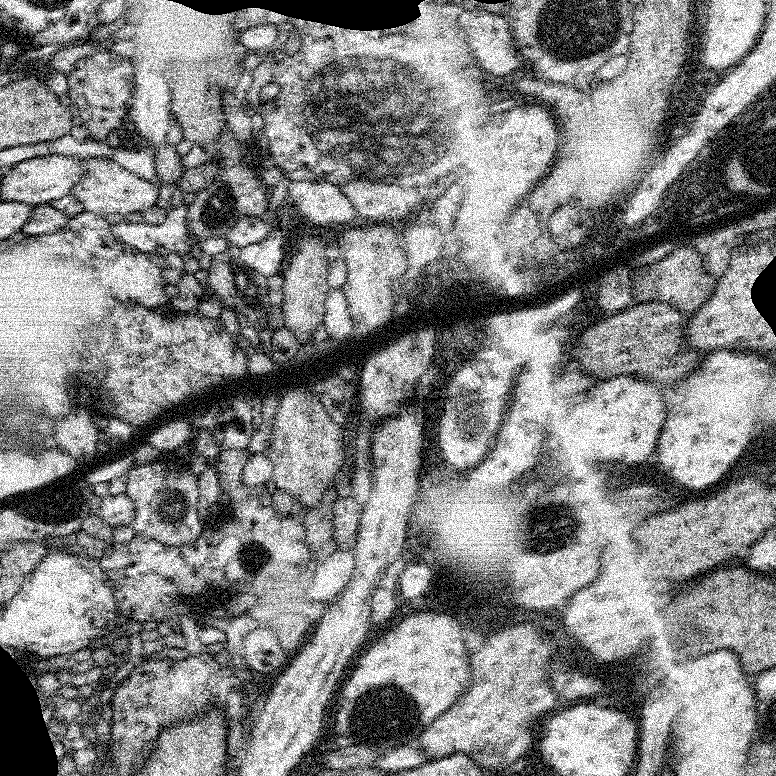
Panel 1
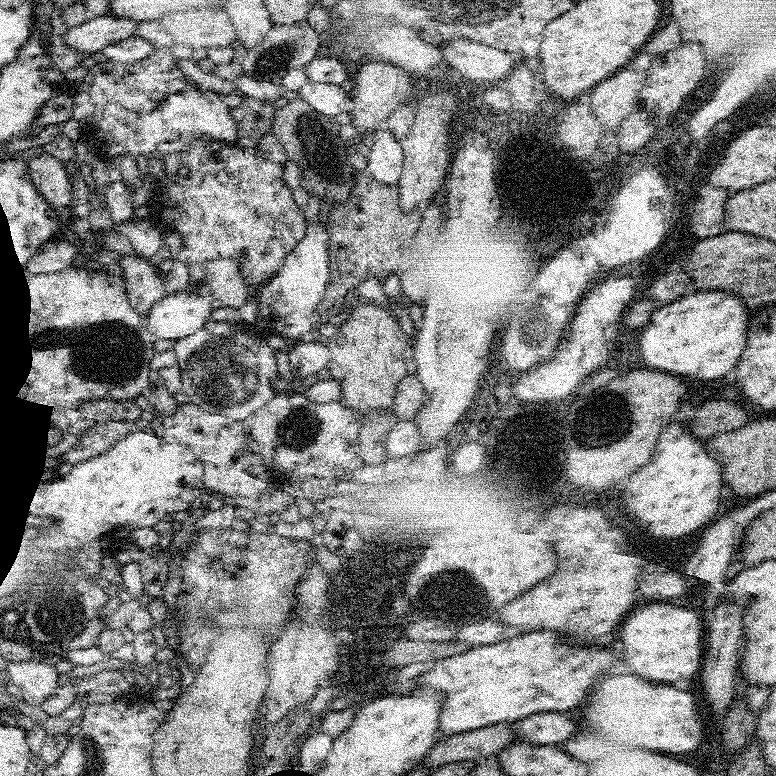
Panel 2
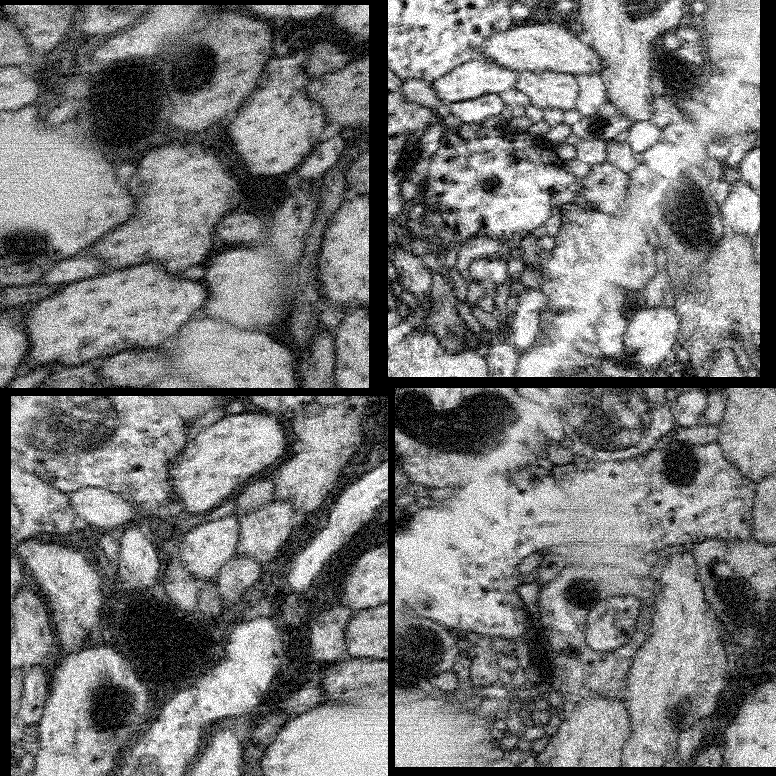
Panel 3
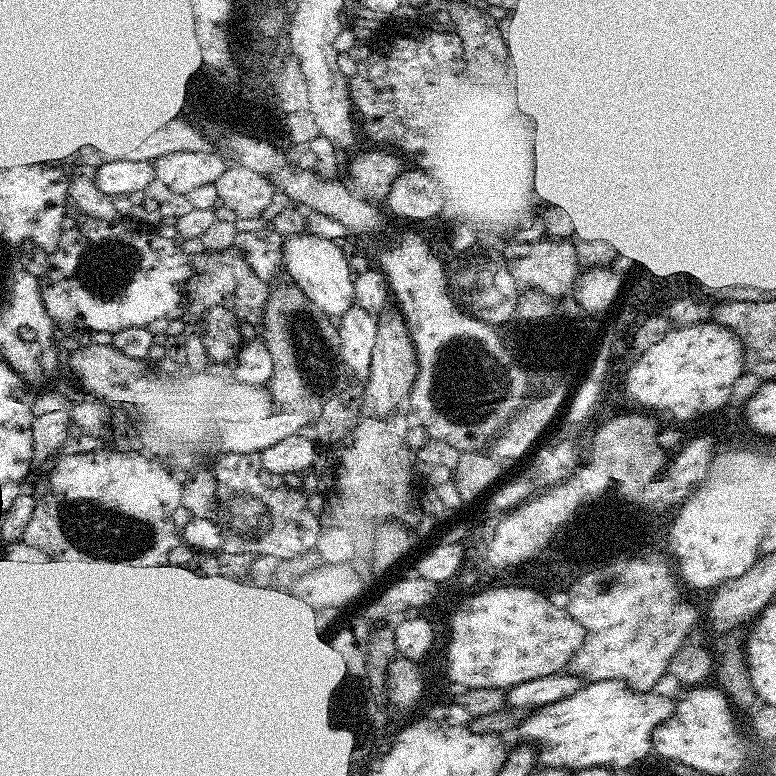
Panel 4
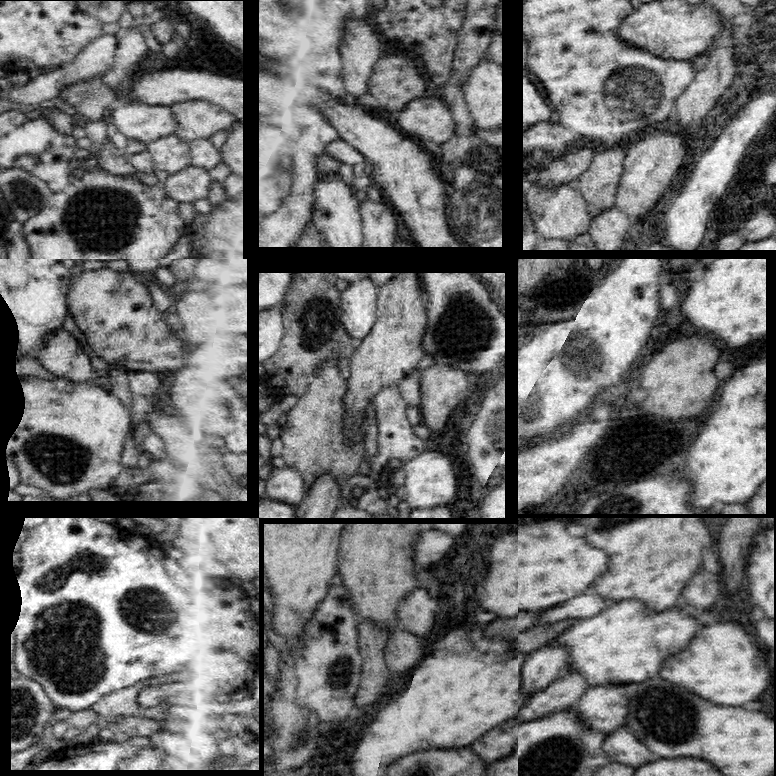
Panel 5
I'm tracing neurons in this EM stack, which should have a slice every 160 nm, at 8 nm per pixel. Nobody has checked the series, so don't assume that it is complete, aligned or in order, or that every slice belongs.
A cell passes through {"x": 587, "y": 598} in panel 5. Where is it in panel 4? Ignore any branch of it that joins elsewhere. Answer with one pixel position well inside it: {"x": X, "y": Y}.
{"x": 532, "y": 694}

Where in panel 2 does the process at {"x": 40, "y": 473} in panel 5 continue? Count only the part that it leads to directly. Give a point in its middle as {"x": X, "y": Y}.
{"x": 70, "y": 337}

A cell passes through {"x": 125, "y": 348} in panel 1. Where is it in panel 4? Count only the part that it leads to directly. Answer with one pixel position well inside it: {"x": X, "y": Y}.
{"x": 222, "y": 343}

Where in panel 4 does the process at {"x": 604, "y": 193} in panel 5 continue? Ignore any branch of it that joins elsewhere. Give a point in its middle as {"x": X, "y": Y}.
{"x": 596, "y": 246}

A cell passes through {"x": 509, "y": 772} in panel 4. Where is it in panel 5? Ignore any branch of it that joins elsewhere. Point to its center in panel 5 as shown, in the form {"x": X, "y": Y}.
{"x": 541, "y": 668}

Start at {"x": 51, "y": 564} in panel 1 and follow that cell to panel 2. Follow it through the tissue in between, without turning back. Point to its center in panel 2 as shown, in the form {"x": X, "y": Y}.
{"x": 151, "y": 474}

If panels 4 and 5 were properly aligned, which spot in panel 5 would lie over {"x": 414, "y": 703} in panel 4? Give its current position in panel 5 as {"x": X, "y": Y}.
{"x": 408, "y": 658}

